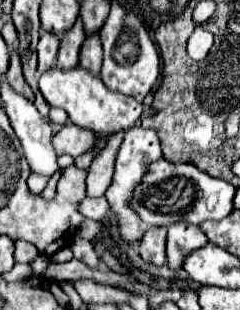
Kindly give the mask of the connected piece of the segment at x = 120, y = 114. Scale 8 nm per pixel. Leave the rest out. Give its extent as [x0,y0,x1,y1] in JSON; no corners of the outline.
[38,66,142,170]

